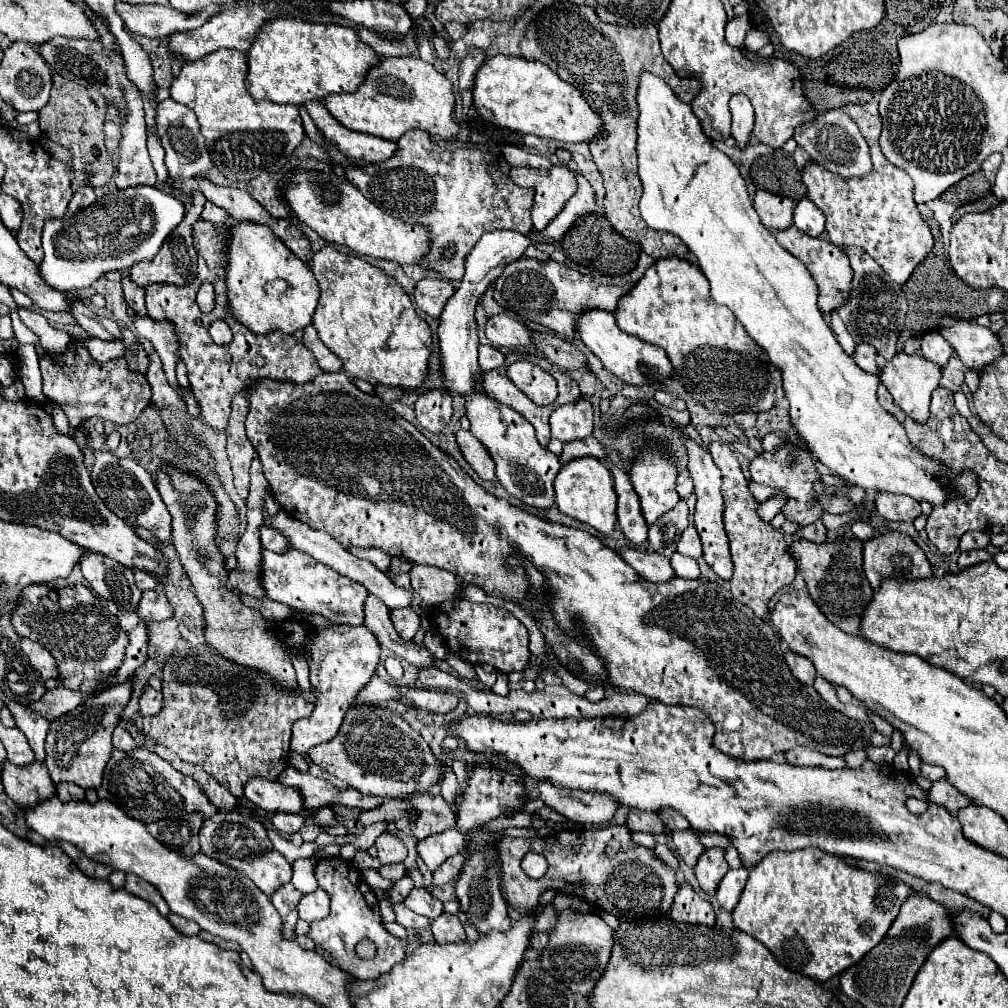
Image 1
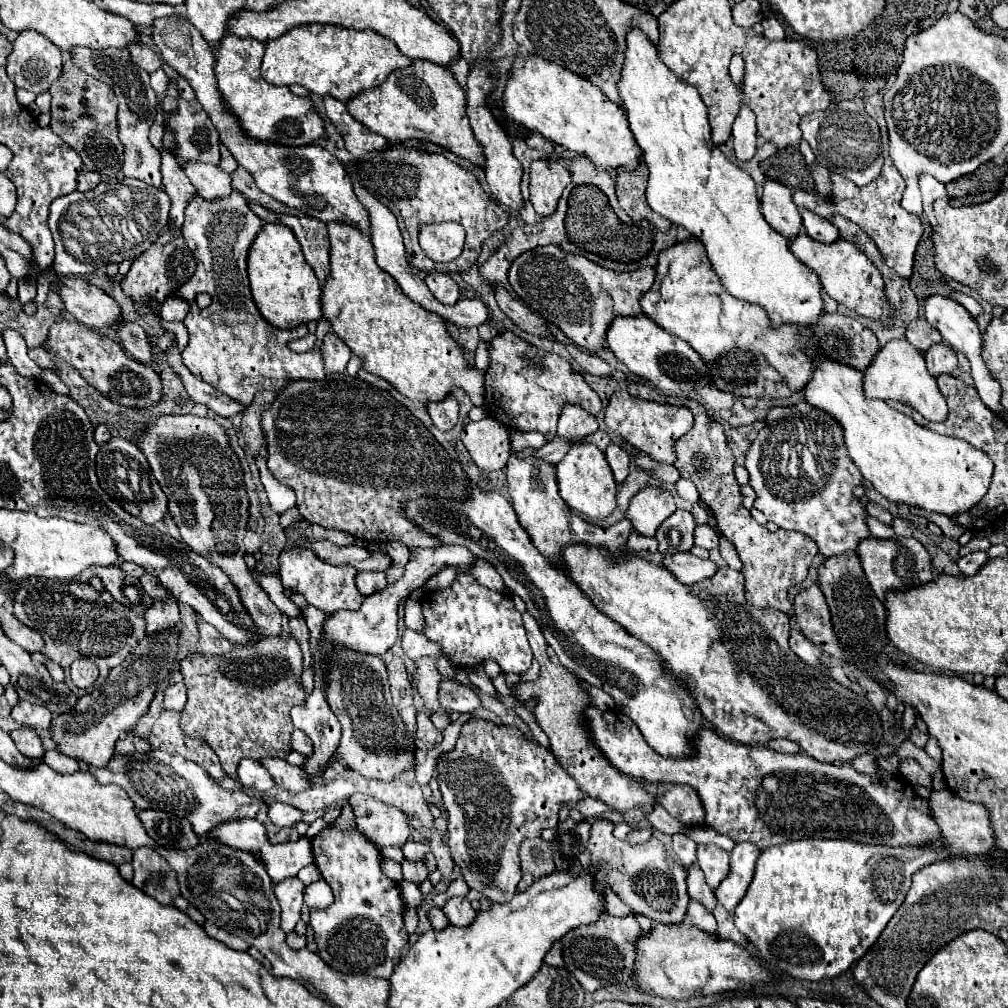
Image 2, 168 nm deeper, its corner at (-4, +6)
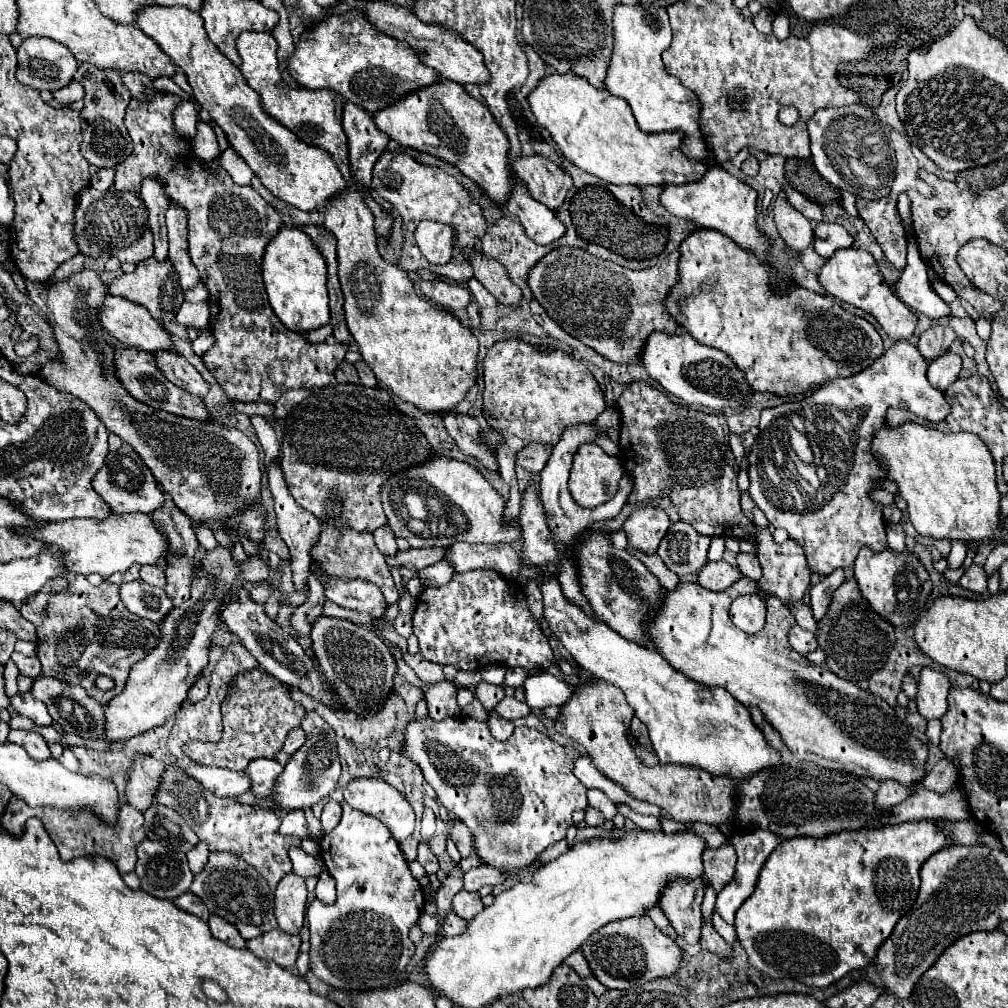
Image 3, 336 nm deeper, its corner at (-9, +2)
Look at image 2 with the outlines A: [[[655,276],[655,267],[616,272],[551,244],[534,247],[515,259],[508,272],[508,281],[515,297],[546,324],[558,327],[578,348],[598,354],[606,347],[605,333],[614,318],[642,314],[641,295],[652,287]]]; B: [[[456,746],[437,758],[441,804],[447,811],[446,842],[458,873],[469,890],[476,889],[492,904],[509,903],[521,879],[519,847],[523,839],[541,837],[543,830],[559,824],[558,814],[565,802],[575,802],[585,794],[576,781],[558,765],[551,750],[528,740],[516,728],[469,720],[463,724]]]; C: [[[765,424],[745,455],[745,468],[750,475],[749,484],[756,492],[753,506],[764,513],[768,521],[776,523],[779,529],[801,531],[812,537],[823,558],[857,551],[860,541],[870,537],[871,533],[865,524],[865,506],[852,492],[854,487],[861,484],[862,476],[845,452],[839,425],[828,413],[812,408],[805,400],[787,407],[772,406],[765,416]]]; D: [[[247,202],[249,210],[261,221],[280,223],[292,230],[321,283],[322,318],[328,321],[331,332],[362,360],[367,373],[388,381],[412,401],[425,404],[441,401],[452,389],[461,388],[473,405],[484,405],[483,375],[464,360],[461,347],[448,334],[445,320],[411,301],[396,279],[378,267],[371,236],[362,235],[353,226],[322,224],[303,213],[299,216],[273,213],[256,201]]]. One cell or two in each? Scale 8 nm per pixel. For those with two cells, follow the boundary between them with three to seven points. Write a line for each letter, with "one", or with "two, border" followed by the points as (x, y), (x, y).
A: one
B: one
C: one
D: two, border (327, 224), (329, 269), (322, 284)

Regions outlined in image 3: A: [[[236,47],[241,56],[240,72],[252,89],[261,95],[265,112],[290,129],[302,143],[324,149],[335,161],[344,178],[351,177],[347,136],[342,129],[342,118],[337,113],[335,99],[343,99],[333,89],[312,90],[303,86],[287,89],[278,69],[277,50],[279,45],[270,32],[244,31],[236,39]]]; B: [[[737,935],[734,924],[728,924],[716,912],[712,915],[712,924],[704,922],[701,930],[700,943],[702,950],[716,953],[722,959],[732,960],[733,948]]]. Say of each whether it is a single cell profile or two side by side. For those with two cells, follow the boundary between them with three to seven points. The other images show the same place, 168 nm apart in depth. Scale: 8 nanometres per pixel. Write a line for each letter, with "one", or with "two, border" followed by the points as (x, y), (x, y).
A: one
B: two, border (712, 924), (714, 930), (732, 945)

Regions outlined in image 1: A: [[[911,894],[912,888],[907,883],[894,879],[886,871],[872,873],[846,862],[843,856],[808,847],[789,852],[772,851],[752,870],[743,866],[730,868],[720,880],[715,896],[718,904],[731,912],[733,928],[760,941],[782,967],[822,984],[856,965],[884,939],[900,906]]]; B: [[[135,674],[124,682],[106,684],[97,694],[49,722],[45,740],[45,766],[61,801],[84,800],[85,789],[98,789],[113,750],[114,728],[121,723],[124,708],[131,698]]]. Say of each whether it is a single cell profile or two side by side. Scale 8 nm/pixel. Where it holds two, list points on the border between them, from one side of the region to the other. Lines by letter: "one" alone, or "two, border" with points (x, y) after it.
A: two, border (749, 870), (741, 894), (732, 911)
B: two, border (55, 784), (60, 781), (72, 781), (84, 789)

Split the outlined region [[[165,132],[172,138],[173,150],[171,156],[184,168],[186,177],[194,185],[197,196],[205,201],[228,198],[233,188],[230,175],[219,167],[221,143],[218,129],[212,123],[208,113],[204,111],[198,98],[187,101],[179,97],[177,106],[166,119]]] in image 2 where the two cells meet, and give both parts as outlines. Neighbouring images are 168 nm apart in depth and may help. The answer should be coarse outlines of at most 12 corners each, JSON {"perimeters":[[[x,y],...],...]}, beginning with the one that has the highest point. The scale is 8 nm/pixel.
{"perimeters":[[[198,98],[166,119],[171,156],[219,165],[220,135]],[[191,162],[184,170],[205,201],[232,194],[219,165]]]}

